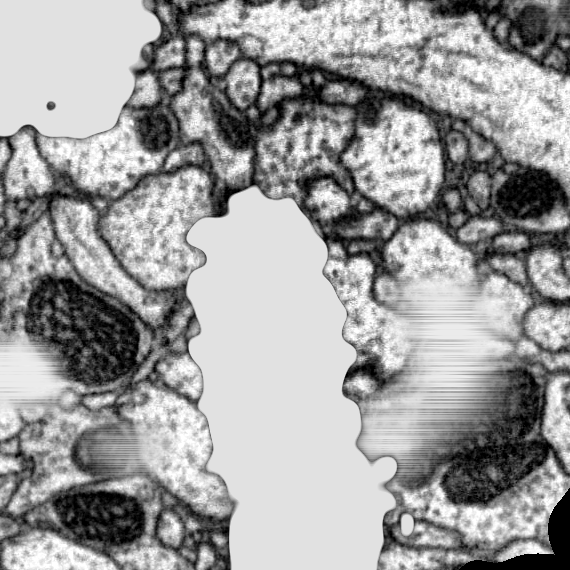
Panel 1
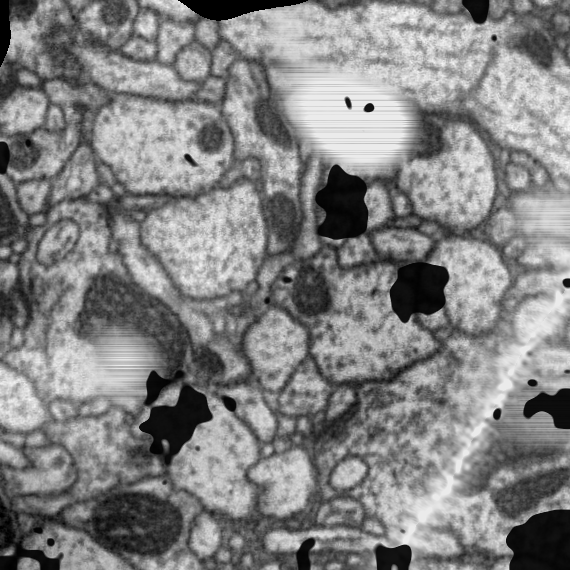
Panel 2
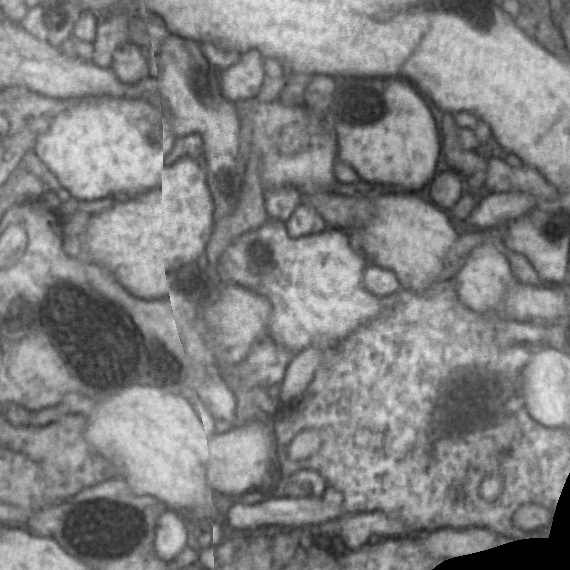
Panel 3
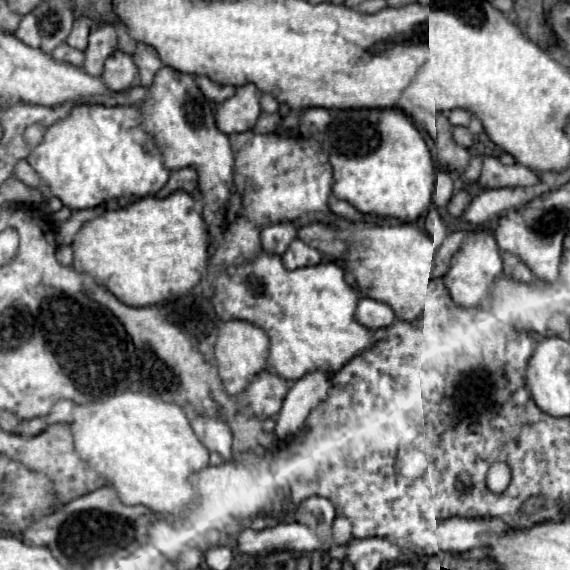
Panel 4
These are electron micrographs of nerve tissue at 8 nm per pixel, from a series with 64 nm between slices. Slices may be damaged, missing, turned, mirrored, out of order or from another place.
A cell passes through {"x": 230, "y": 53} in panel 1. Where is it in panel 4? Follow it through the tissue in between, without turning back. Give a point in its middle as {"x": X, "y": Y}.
{"x": 218, "y": 93}

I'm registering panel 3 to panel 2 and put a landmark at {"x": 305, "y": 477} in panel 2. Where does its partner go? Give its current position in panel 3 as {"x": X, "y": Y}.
{"x": 266, "y": 449}

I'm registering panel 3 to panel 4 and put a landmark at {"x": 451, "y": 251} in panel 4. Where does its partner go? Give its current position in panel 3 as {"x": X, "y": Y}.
{"x": 459, "y": 253}

